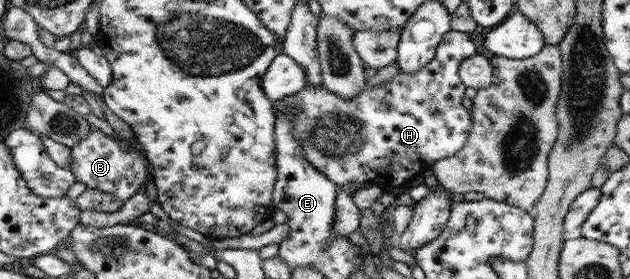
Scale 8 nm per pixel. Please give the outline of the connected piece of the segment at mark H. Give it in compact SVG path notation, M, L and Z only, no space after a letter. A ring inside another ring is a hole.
M459 31L445 33L437 45L434 58L417 73L395 75L383 86L364 87L362 92L350 99L336 95L323 85L306 85L293 96L286 96L273 101L277 114L289 112L294 123L296 135L305 157L320 169L338 187L347 186L350 194L370 185L377 185L383 192L402 191L415 177L421 178L427 161L441 161L459 153L467 145L468 135L472 129L472 115L461 105L465 95L465 86L460 79L459 67L464 59L477 54L477 45L470 35Z

